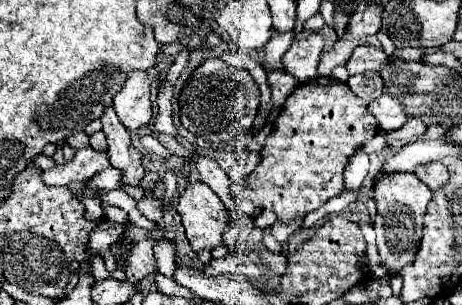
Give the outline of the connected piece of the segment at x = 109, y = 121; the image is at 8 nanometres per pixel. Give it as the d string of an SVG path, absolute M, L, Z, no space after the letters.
M108 107L108 111L104 111L102 123L104 123L102 131L106 133L106 139L108 139L110 165L122 173L120 187L140 185L140 181L144 177L144 167L140 163L140 151L134 149L134 145L130 141L130 133L124 131L124 127L120 127L120 121L116 119L116 113L112 107Z

